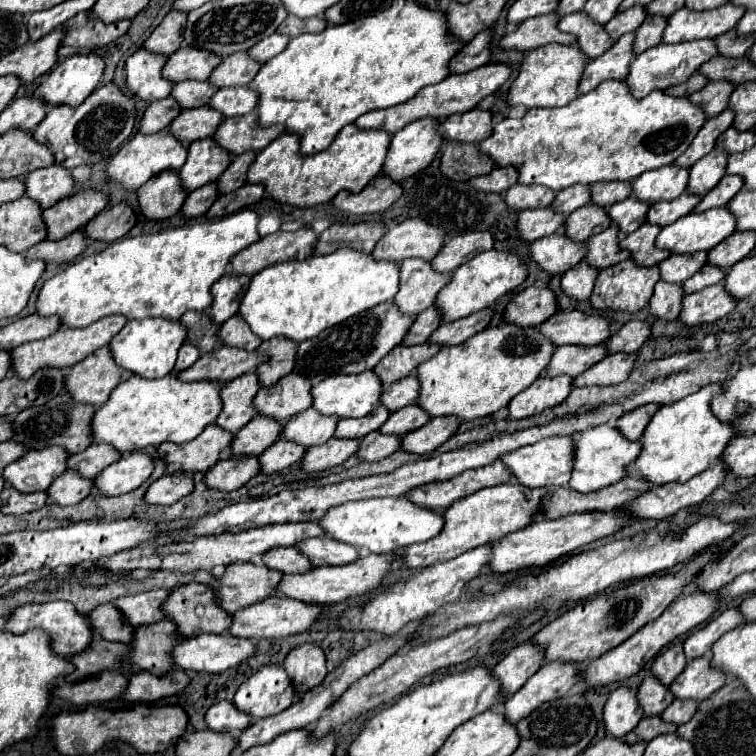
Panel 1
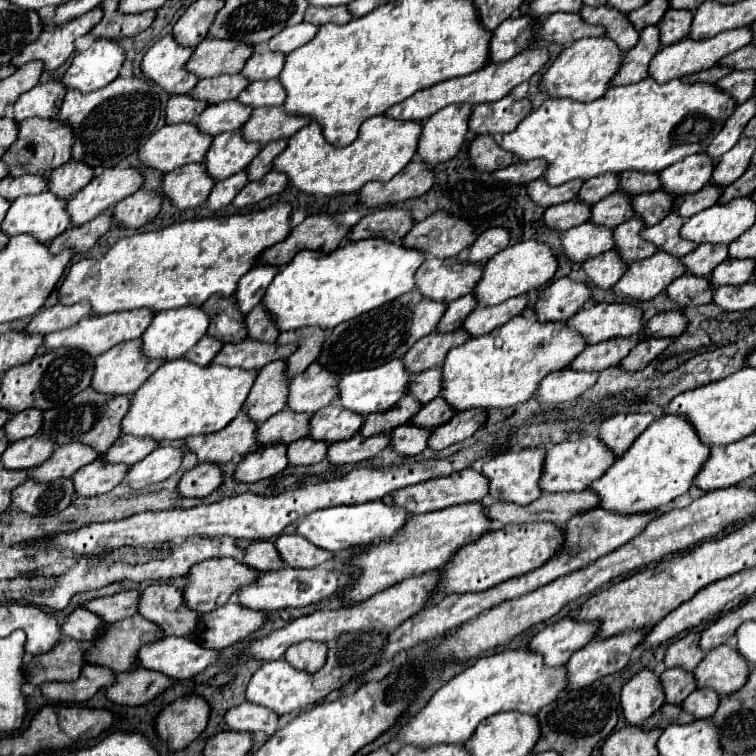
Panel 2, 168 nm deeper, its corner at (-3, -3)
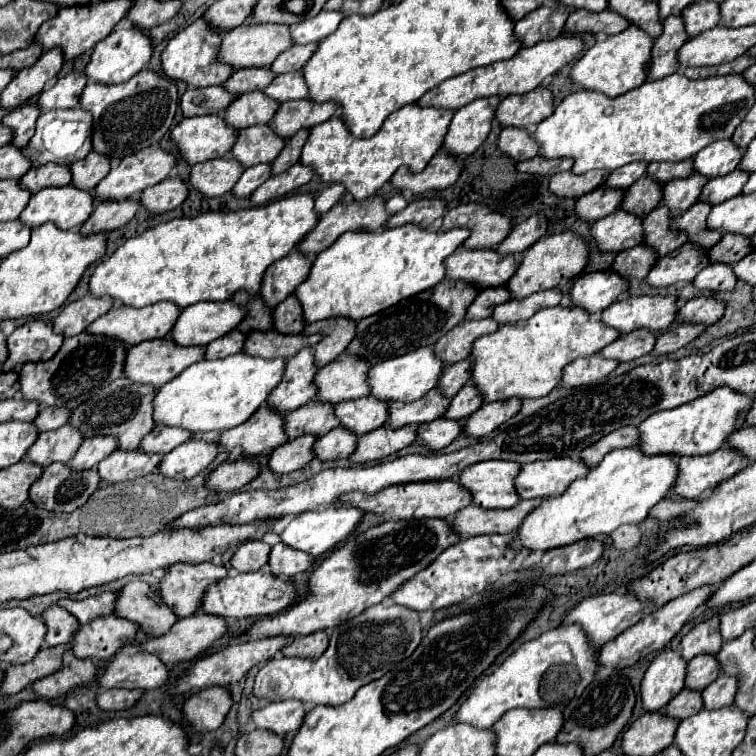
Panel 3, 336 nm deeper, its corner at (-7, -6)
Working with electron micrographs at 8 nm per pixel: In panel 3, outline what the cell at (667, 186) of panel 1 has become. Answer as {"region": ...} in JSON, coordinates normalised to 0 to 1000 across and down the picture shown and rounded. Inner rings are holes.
{"region":[[[947,187],[929,197],[915,213],[915,229],[926,229],[937,237],[968,229],[979,216],[981,200],[963,187]]]}

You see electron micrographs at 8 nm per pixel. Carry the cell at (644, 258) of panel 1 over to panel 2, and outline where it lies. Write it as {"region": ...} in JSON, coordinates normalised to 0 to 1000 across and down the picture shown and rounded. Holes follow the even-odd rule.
{"region":[[[894,280],[884,283],[873,296],[852,302],[849,310],[854,317],[865,320],[873,331],[878,328],[881,333],[886,333],[889,339],[907,339],[910,333],[915,333],[921,328],[918,320],[910,320],[899,312],[899,302],[905,296],[905,288],[899,288]]]}

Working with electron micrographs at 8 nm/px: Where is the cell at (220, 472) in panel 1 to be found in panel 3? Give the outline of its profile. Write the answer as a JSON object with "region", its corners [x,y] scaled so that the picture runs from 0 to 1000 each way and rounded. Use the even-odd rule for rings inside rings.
{"region":[[[402,575],[402,578],[392,578],[392,581],[365,591],[360,597],[360,602],[354,604],[354,620],[365,628],[376,628],[376,626],[399,620],[402,615],[407,615],[415,607],[415,599],[413,599],[415,583],[418,583],[418,578]]]}

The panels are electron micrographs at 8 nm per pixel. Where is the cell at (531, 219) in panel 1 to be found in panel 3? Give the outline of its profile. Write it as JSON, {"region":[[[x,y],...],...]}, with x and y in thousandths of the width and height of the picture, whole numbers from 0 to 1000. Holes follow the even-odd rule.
{"region":[[[794,245],[783,255],[775,255],[772,261],[765,261],[762,271],[759,271],[759,279],[775,295],[791,292],[791,290],[796,290],[796,287],[802,287],[802,284],[807,284],[810,279],[817,276],[817,271],[823,266],[823,255],[825,253],[802,250],[802,245]]]}

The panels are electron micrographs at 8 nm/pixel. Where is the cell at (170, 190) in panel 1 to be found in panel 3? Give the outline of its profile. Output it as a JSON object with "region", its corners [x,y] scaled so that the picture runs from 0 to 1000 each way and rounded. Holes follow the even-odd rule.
{"region":[[[280,210],[272,216],[262,216],[251,226],[251,247],[272,261],[291,261],[307,250],[307,245],[317,237],[323,221],[312,218],[307,210]]]}

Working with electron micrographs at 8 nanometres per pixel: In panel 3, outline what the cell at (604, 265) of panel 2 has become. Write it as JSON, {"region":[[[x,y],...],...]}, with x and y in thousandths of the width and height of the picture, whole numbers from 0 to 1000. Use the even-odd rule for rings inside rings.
{"region":[[[841,324],[836,329],[825,329],[815,337],[812,348],[810,348],[810,358],[815,364],[820,364],[823,369],[852,369],[857,364],[857,356],[865,351],[868,345],[868,335],[862,335],[862,329],[857,329],[857,324]]]}

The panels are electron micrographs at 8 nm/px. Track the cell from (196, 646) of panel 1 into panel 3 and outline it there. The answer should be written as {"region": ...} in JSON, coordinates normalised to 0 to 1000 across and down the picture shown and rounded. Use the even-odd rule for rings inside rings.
{"region":[[[156,864],[140,882],[132,898],[127,898],[130,909],[148,911],[148,909],[164,909],[164,911],[209,911],[225,901],[225,882],[217,880],[206,866],[201,864],[180,864],[167,866]]]}

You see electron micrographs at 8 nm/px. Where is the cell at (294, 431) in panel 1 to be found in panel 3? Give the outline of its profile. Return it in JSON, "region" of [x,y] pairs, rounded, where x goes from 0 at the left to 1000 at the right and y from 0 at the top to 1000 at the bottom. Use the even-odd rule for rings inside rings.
{"region":[[[492,522],[476,525],[471,530],[455,530],[442,538],[444,554],[452,565],[466,570],[468,575],[481,575],[487,570],[495,570],[497,565],[505,565],[513,552],[513,536],[505,530],[497,530]]]}

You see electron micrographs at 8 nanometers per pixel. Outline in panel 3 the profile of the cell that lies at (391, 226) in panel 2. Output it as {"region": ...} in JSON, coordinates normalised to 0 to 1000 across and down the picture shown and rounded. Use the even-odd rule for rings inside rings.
{"region":[[[553,263],[540,269],[532,279],[521,282],[513,292],[511,300],[529,300],[529,298],[553,298],[558,303],[574,300],[590,279],[590,269],[585,263]]]}

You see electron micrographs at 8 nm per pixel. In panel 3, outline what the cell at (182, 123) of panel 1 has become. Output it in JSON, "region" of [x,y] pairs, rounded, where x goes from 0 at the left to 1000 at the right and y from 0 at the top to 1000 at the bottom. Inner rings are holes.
{"region":[[[333,120],[312,128],[302,144],[294,149],[294,157],[307,165],[312,173],[331,168],[331,165],[344,165],[354,163],[360,157],[360,149],[365,149],[365,134],[357,128],[349,128],[347,120]]]}

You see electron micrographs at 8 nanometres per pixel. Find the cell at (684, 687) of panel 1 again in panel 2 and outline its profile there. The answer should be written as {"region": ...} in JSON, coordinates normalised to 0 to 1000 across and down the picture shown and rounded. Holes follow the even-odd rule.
{"region":[[[968,849],[942,857],[918,886],[923,910],[944,910],[950,918],[968,918],[989,899],[992,881],[974,865]]]}

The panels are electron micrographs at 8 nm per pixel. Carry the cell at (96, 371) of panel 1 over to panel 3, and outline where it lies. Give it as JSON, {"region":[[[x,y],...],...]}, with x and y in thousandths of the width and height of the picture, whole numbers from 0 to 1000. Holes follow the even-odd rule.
{"region":[[[212,446],[201,451],[188,451],[167,464],[167,478],[164,478],[164,499],[175,507],[190,507],[190,509],[204,509],[212,512],[222,507],[228,499],[241,493],[249,483],[265,478],[270,472],[267,459],[238,459],[228,451],[228,446]]]}

